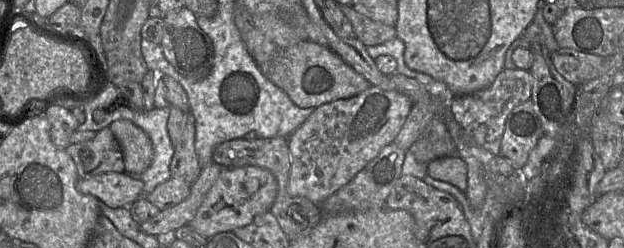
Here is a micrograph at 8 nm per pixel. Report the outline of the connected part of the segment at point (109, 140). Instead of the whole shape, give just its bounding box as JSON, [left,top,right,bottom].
[65,126,125,178]

